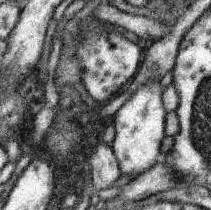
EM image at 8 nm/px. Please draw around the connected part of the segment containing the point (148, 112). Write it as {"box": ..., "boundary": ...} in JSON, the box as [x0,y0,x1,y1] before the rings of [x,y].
{"box":[113,80,167,179],"boundary":[[[152,80],[148,84],[144,84],[140,90],[136,90],[136,94],[132,94],[126,102],[119,108],[115,114],[113,126],[117,132],[113,141],[113,150],[120,162],[122,174],[127,174],[131,179],[148,172],[152,166],[156,166],[163,159],[162,142],[167,136],[167,107],[164,106],[164,93],[160,88],[160,80]]]}

